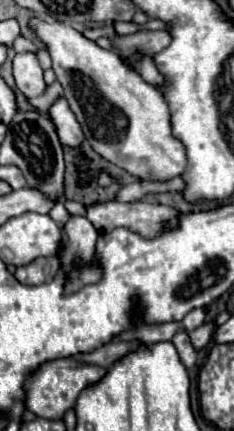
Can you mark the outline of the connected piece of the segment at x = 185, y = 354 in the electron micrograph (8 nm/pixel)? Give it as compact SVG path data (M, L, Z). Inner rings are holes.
M180 329L180 331L176 331L176 335L172 337L172 341L174 341L176 349L178 349L178 355L182 357L182 363L186 367L192 367L196 363L196 349L194 349L194 345L190 341L190 333L184 331L184 329Z

